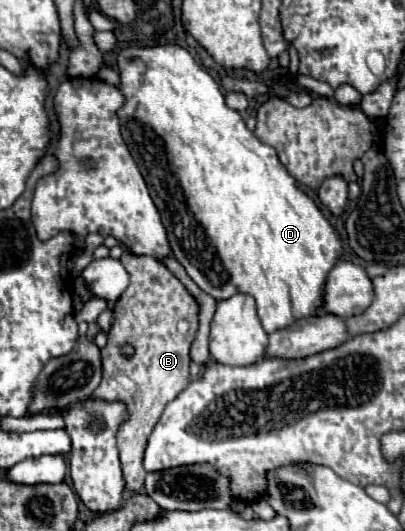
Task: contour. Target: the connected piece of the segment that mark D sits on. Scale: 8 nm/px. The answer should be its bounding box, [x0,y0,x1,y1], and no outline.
[117,44,343,332]

